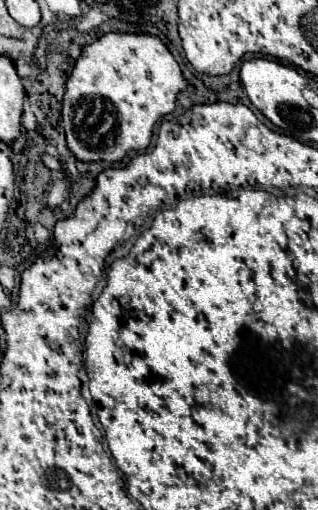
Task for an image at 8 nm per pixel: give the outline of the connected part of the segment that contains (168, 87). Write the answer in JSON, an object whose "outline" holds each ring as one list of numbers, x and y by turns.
{"outline":[[105,34,101,36,97,42,89,44,83,48,81,58,75,62,75,68,67,80,67,92,63,96,63,124,65,124,65,136,67,136,67,148,71,150,71,154,79,160,79,162,121,162,129,152,137,152,137,150,145,150,151,144,151,136,155,130,155,124,159,122,161,116,173,112,175,108,175,98,181,90,187,88,187,80,181,74,179,64,175,62,175,58,171,56,171,52,167,50,167,46,157,38,157,36,147,36,147,34]]}

